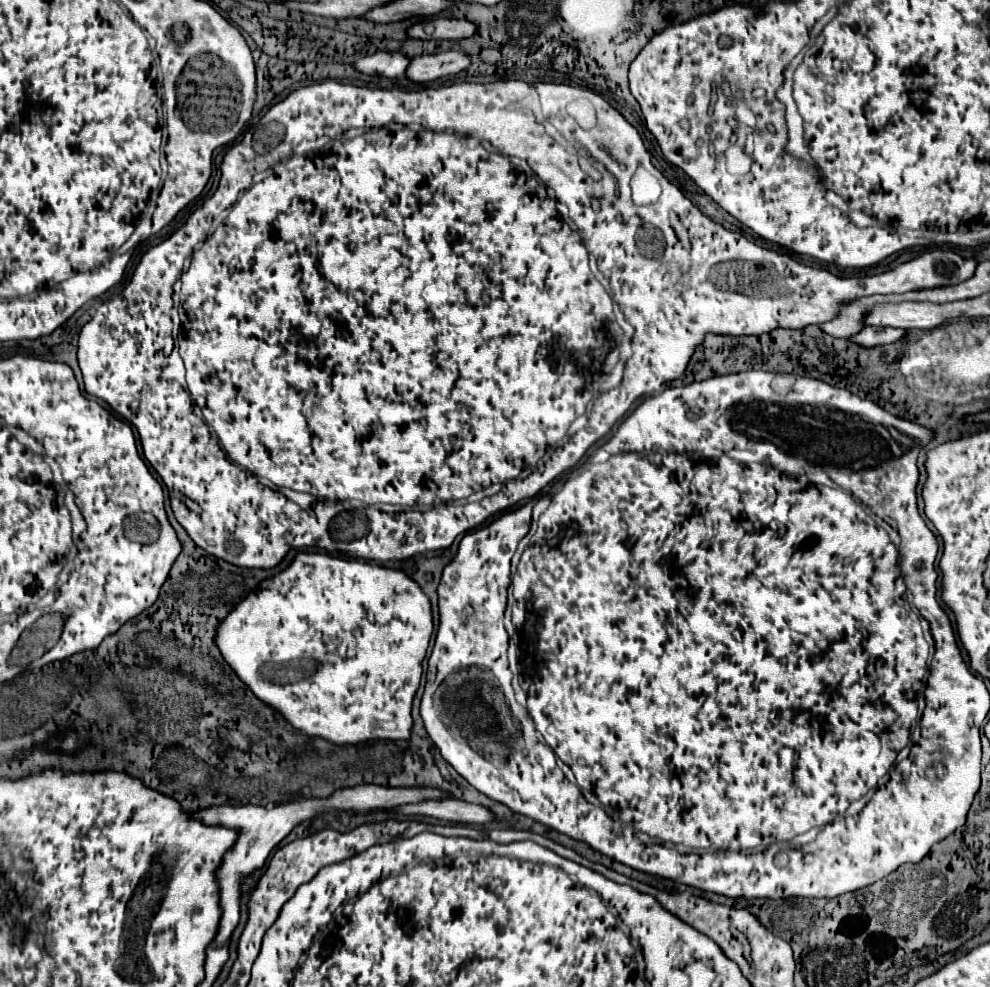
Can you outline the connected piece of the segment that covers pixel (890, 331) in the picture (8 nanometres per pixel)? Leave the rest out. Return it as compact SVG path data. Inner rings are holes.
M865 326L857 336L851 340L861 344L861 346L883 346L883 344L893 344L899 342L907 336L907 330L897 330L897 328L881 328L881 326Z

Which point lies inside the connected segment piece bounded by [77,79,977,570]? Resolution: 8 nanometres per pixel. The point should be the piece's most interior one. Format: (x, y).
(365, 355)

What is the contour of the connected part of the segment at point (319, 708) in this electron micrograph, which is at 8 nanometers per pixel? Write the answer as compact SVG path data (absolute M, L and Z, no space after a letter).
M299 552L291 566L275 578L265 580L259 584L259 588L247 596L243 602L239 602L229 616L221 622L217 632L217 646L227 660L227 664L237 672L237 676L255 692L257 698L261 698L265 704L273 706L281 712L281 716L293 724L293 728L301 728L307 736L319 736L335 744L359 744L373 738L387 738L387 740L399 740L409 738L411 732L411 702L421 682L421 664L429 646L429 638L433 632L431 622L431 604L429 598L423 594L419 584L411 580L401 570L391 570L385 566L379 566L375 562L365 560L341 560L333 558L325 552Z

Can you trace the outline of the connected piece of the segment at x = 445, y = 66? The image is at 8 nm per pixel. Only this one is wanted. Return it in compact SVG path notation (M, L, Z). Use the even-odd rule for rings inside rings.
M459 50L429 54L429 56L417 56L411 60L407 68L407 76L415 82L431 82L441 76L451 76L461 70L465 70L471 64L469 54Z

